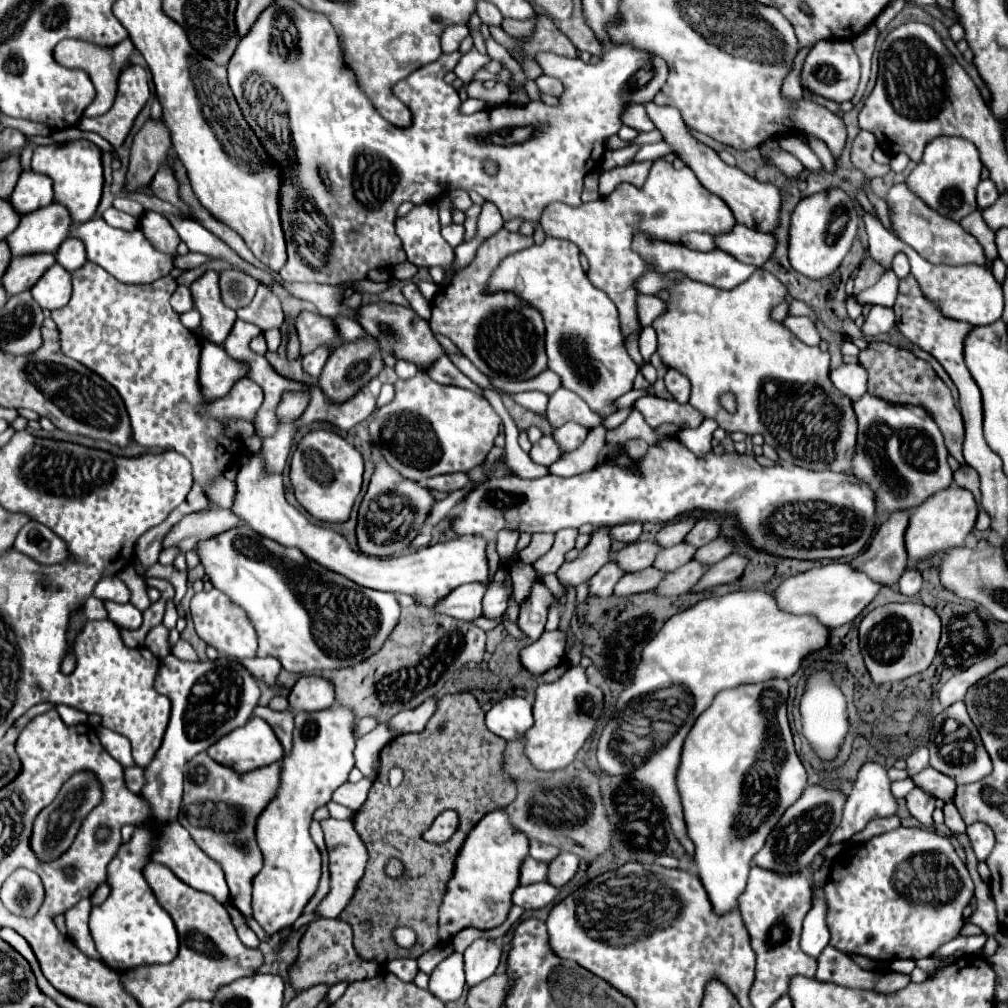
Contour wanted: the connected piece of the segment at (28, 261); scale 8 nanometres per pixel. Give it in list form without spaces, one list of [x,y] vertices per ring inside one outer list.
[[[27,254],[21,258],[13,258],[1,284],[7,294],[19,294],[31,288],[51,266],[55,264],[55,254]]]

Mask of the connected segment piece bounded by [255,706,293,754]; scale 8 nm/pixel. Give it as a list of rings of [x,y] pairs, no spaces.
[[[257,706],[255,710],[255,716],[263,718],[265,722],[269,722],[269,726],[273,728],[273,732],[277,734],[279,742],[283,744],[285,748],[285,754],[291,752],[291,734],[293,734],[293,712],[275,712],[271,708],[263,708],[263,706]]]

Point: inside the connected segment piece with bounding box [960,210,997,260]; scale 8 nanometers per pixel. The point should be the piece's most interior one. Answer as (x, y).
(973, 223)

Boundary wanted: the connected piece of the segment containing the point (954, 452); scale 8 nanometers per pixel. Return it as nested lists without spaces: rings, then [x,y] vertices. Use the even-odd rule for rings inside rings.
[[[869,342],[869,346],[859,352],[859,364],[869,374],[869,392],[871,394],[877,394],[879,398],[885,398],[887,402],[893,402],[893,404],[913,404],[913,406],[925,408],[929,412],[929,416],[935,420],[935,424],[939,426],[941,434],[945,436],[945,446],[947,446],[949,454],[959,464],[965,464],[963,454],[961,454],[963,434],[965,434],[961,412],[955,408],[951,390],[935,374],[931,364],[915,358],[909,350],[901,350],[891,344],[885,344],[885,342]]]

